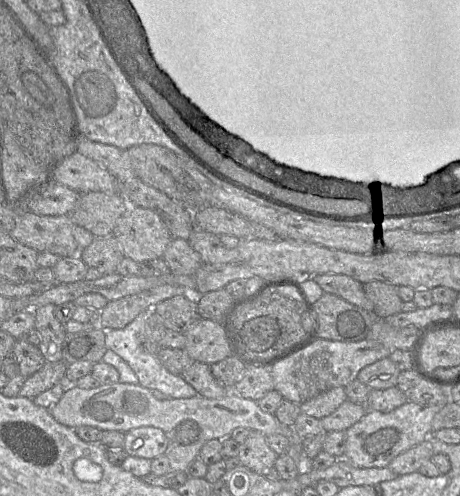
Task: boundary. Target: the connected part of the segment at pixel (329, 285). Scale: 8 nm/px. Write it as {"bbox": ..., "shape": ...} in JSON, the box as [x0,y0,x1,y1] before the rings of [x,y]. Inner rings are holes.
{"bbox":[312,274,373,312],"shape":[[[320,274],[312,279],[324,293],[339,296],[351,304],[373,312],[373,305],[365,296],[363,284],[353,278],[341,274]]]}

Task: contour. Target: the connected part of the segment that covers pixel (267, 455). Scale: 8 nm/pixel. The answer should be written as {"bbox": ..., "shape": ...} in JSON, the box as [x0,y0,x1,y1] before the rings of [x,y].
{"bbox":[237,431,278,475],"shape":[[[251,431],[245,442],[240,444],[237,458],[242,466],[264,475],[274,467],[278,455],[268,446],[265,435]]]}

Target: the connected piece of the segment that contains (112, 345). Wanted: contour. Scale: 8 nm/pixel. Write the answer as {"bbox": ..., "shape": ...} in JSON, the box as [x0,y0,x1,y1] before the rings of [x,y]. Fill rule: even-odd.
{"bbox":[106,310,197,398],"shape":[[[152,310],[141,312],[131,323],[122,329],[106,330],[106,346],[119,355],[134,371],[139,384],[149,390],[158,390],[171,398],[191,398],[197,391],[181,375],[174,375],[161,363],[158,352],[165,326],[161,318]]]}

